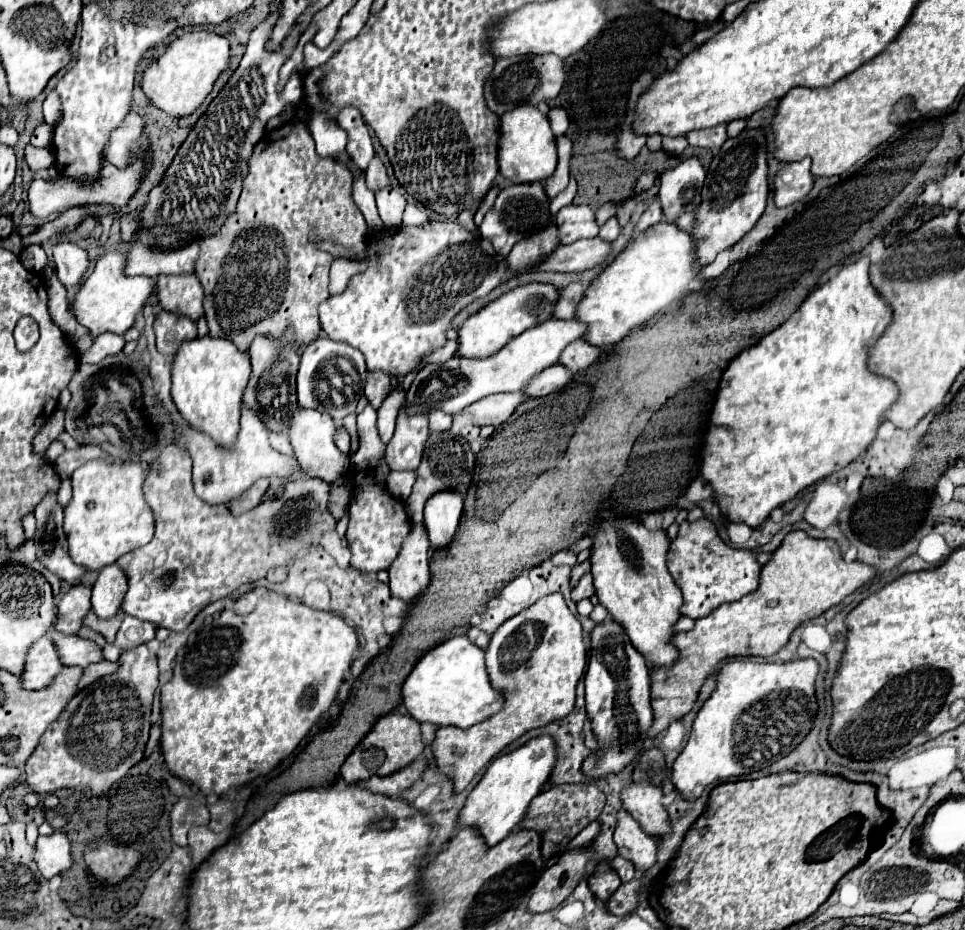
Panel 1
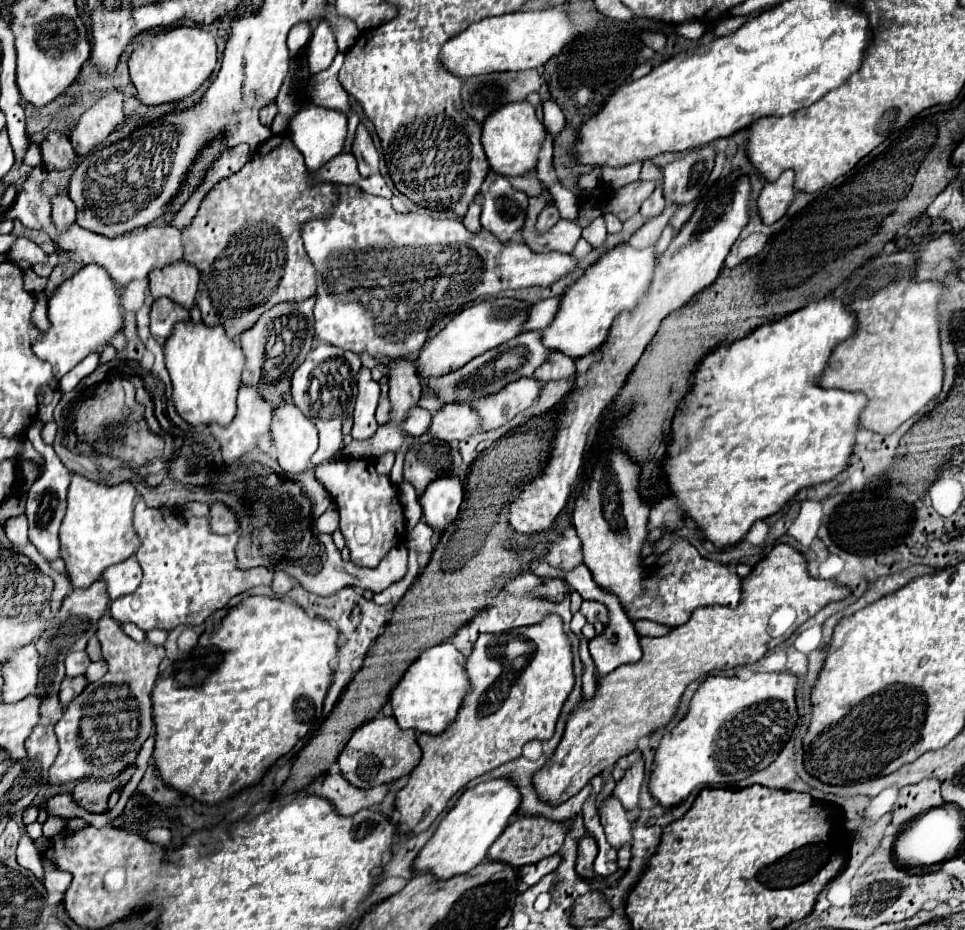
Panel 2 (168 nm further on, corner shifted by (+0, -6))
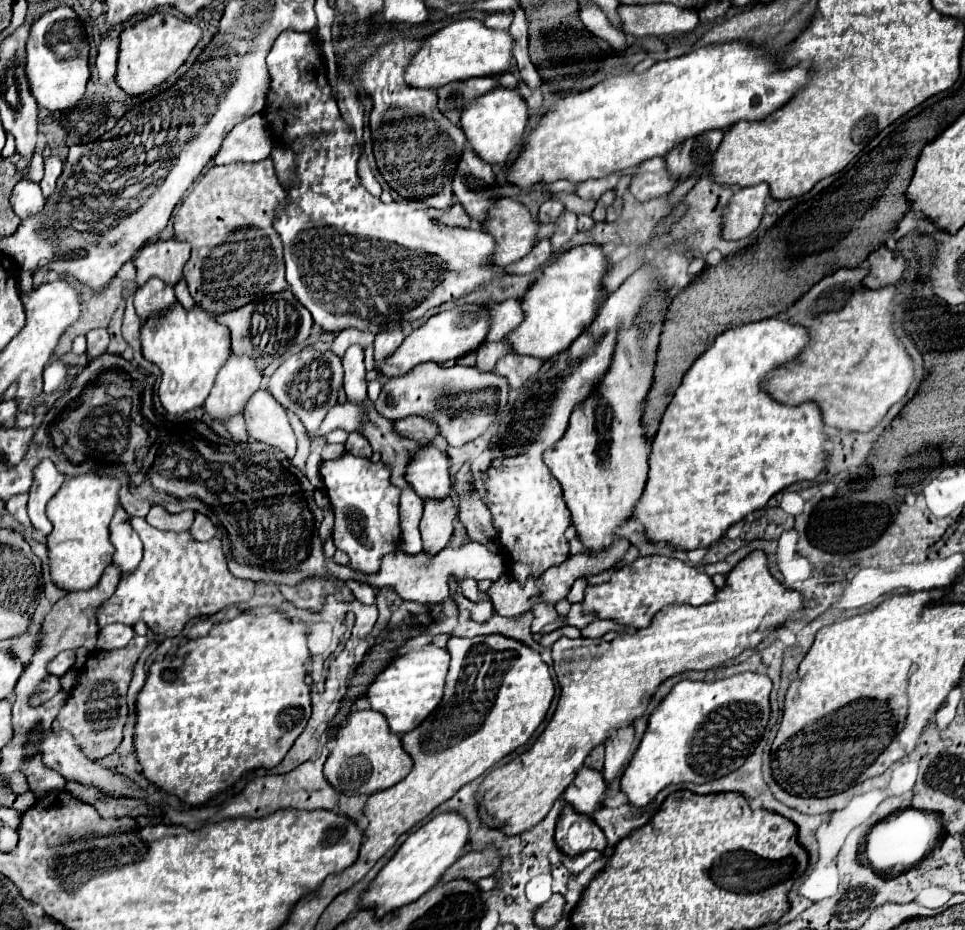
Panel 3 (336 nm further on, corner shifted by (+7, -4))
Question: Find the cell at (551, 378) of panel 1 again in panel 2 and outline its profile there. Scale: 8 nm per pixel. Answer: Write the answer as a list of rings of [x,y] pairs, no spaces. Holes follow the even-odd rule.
[[[520,378],[494,396],[480,396],[472,400],[470,404],[480,412],[484,420],[482,430],[498,428],[512,420],[516,414],[528,410],[536,402],[542,386],[544,384],[536,378]]]

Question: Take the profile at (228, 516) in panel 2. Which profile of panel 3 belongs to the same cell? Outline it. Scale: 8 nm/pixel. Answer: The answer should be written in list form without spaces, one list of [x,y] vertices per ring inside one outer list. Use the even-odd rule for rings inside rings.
[[[195,514],[195,522],[189,528],[189,534],[191,534],[193,540],[207,542],[207,540],[211,540],[215,536],[215,532],[217,532],[215,526],[211,524],[211,520],[205,514]]]

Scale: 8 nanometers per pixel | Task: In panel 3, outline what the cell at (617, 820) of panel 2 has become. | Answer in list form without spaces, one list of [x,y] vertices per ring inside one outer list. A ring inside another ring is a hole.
[[[583,766],[577,770],[577,776],[573,784],[567,786],[563,792],[563,798],[577,810],[587,816],[593,816],[597,808],[601,808],[601,802],[605,798],[605,782],[601,772],[591,770]]]

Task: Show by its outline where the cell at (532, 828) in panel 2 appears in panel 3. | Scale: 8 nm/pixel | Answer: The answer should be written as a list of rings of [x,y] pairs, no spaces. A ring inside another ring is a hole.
[[[489,848],[485,852],[467,852],[461,856],[445,874],[441,876],[441,882],[451,882],[453,878],[465,878],[471,882],[477,882],[479,878],[491,876],[499,866],[499,858],[495,854],[495,848]]]

